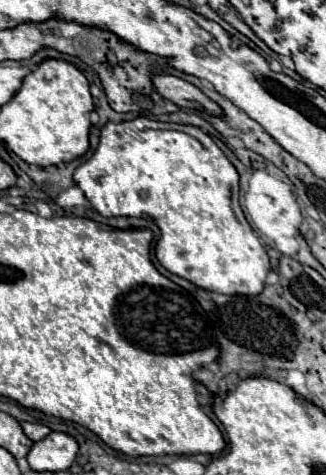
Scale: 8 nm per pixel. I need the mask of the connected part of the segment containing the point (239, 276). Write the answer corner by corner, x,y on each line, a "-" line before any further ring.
107,122
103,128
101,128
101,140
99,140
99,146
95,150
95,154
83,162
73,178
75,178
75,184
85,192
87,200
91,202
91,206
101,214
101,216
139,216
139,218
145,218
145,216
151,216
155,220
155,224
159,226
161,230
161,240
157,242
157,260
161,262
163,268
167,268
171,274
177,274
193,284
197,284
199,288
205,288
205,290
211,290
211,292
219,292
219,294
261,294
263,286
265,286
265,278
267,278
267,272
271,270
271,262
269,262
269,256
265,252
265,248
261,246
259,238
255,236
253,228
249,226
247,220
243,218
237,218
235,210
233,210
233,198
231,198
231,188
233,184
239,184
239,174
235,170
235,166
229,162
229,158
221,152
221,148
217,144
201,144
197,138
189,136
187,132
181,132
181,130
153,130
153,128
145,128
145,130
131,130
135,128
133,122

